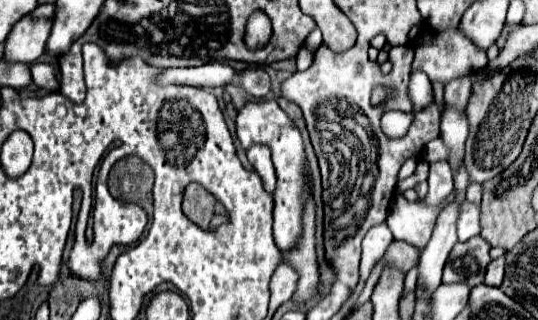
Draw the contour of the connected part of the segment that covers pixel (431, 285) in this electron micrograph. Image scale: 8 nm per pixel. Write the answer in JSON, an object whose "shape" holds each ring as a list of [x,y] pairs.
{"shape":[[[461,163],[457,167],[457,173],[453,179],[455,179],[455,199],[439,213],[433,235],[421,255],[417,295],[421,295],[423,287],[427,291],[435,291],[439,287],[443,265],[445,265],[453,245],[457,243],[457,215],[459,215],[461,203],[465,201],[465,191],[469,185],[469,173],[465,169],[465,163]]]}

